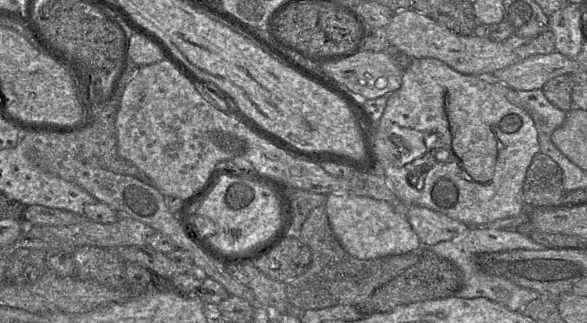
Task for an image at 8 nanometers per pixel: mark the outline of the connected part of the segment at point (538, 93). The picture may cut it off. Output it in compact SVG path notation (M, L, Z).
M542 89L518 91L524 107L532 116L539 133L552 134L566 118L566 111L554 106Z

